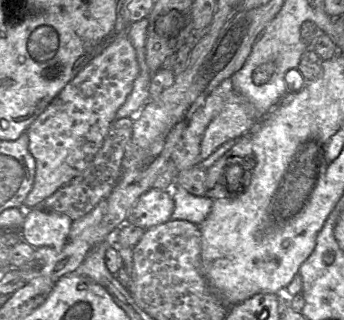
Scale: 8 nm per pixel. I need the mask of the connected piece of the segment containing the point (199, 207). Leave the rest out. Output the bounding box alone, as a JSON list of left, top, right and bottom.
[168,183,213,225]

